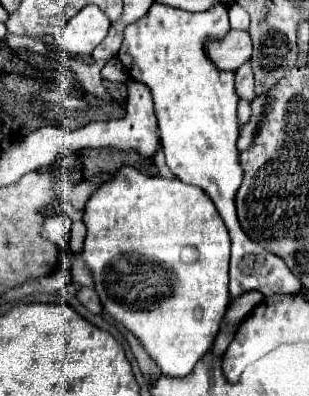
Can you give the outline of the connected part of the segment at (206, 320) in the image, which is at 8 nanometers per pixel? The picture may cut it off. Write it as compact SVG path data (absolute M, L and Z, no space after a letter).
M121 165L117 173L113 175L111 181L105 181L85 203L85 215L83 223L87 227L87 237L85 237L85 249L79 255L71 255L75 259L83 259L89 269L93 271L95 277L95 291L105 307L105 311L121 325L125 325L139 341L143 343L145 351L151 355L153 363L161 369L163 375L167 377L185 377L193 371L195 363L211 349L215 335L219 331L221 319L225 317L227 305L229 305L229 233L227 227L223 225L223 219L219 217L215 205L209 201L209 197L203 193L203 189L197 189L195 185L187 185L179 179L163 179L159 175L143 175L135 167Z

